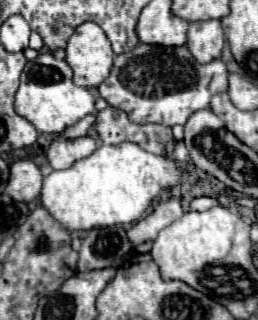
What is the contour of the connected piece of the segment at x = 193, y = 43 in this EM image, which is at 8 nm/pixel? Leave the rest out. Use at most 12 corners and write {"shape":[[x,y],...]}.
{"shape":[[219,21],[189,25],[187,47],[201,63],[221,57]]}

